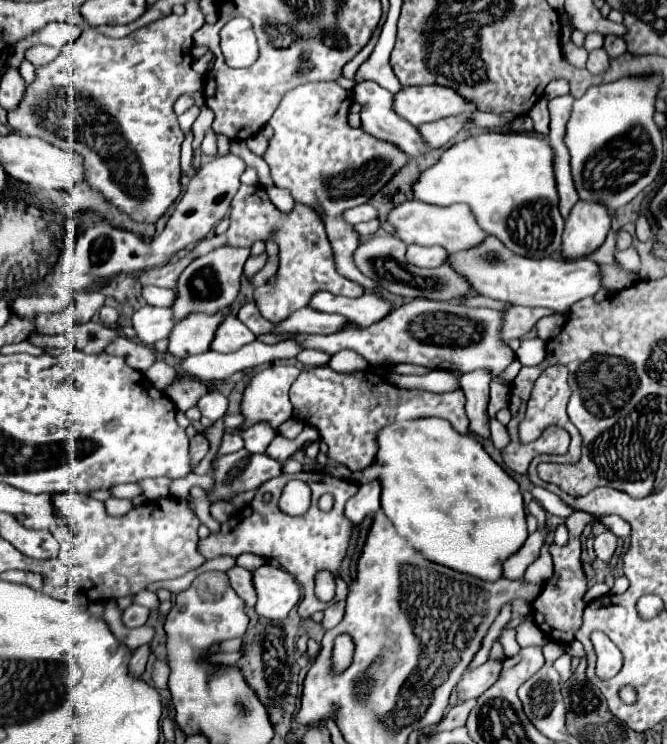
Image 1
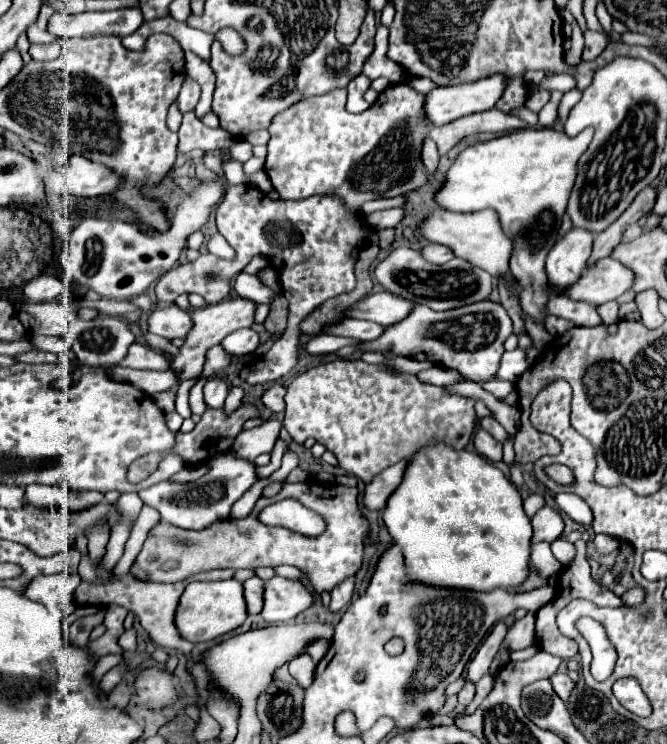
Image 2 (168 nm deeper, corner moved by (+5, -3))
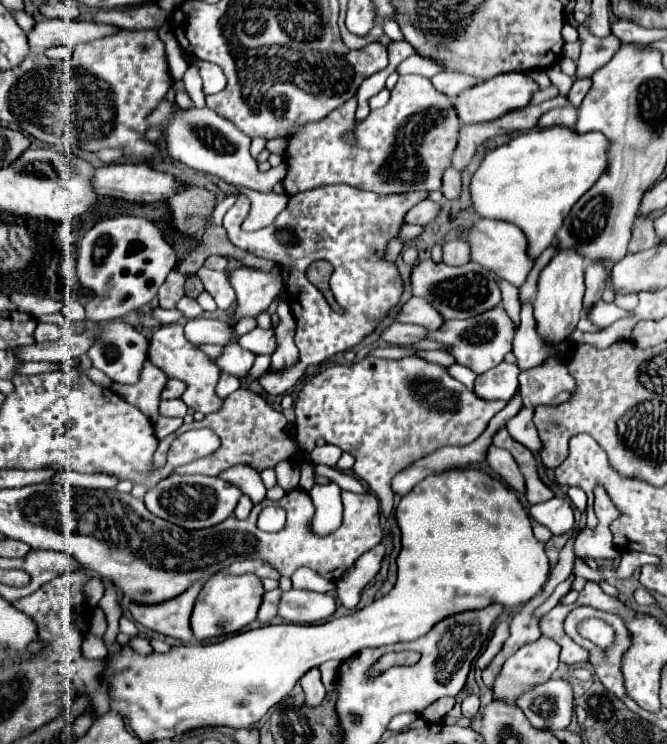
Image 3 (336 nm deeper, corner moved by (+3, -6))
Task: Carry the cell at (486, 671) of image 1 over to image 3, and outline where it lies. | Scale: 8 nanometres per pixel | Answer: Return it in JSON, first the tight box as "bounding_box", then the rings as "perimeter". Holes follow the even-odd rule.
{"bounding_box":[461,695,479,719],"perimeter":[[[469,695],[463,699],[461,703],[461,709],[463,709],[463,715],[467,719],[473,719],[477,713],[479,713],[479,697],[477,695]]]}

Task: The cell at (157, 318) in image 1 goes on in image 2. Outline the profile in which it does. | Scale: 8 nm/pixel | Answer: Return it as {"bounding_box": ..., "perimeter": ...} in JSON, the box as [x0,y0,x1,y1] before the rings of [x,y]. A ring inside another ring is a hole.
{"bounding_box":[149,304,191,340],"perimeter":[[[177,304],[161,306],[149,316],[149,332],[167,340],[187,336],[187,330],[191,330],[191,316],[187,316],[187,312],[183,312]]]}

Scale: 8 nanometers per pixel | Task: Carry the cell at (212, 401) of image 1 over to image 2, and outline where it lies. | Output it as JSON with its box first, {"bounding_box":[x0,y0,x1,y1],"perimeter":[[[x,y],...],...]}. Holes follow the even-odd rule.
{"bounding_box":[205,378,229,408],"perimeter":[[[209,378],[205,384],[205,404],[209,408],[223,408],[227,392],[229,388],[221,378]]]}

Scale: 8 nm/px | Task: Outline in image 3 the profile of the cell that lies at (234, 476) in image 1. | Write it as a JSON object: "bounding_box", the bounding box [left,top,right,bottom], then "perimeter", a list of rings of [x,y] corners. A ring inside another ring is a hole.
{"bounding_box":[145,475,241,529],"perimeter":[[[171,475],[157,483],[153,489],[145,493],[145,505],[147,509],[183,529],[205,529],[213,527],[221,521],[225,521],[229,515],[233,515],[233,509],[237,507],[237,501],[241,497],[241,489],[233,483],[227,483],[219,477],[205,477],[205,475]]]}

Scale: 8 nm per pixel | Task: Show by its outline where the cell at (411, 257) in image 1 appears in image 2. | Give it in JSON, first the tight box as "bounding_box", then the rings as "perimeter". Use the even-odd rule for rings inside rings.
{"bounding_box":[421,244,455,264],"perimeter":[[[425,244],[421,248],[421,252],[433,264],[445,264],[445,262],[449,262],[455,256],[455,254],[451,254],[451,248],[447,248],[443,244]]]}

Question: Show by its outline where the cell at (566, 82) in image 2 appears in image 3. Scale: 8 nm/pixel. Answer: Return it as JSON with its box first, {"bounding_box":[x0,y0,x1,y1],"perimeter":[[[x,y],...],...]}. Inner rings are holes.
{"bounding_box":[575,27,621,79],"perimeter":[[[579,27],[579,39],[581,39],[581,57],[577,61],[577,73],[575,79],[591,77],[599,67],[603,67],[621,47],[621,41],[615,35],[609,35],[605,39],[597,39],[587,35],[585,27]]]}

